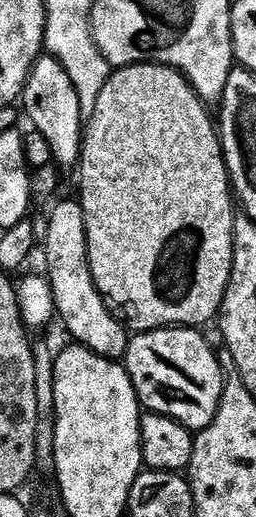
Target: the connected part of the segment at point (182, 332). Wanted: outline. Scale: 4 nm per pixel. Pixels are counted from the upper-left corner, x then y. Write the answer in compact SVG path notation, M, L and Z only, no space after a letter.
M161 327L158 331L143 331L130 340L124 356L124 371L128 376L129 386L136 389L138 401L147 412L175 419L192 433L206 428L216 417L222 400L224 374L208 340L201 330L193 327Z

